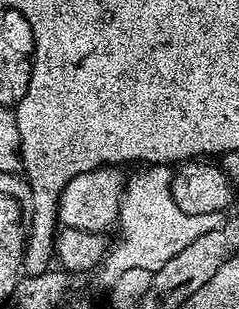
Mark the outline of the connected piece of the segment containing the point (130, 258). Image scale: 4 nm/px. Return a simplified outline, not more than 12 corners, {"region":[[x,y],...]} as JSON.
{"region":[[169,166],[126,180],[103,284],[158,271],[220,225],[172,201]]}

